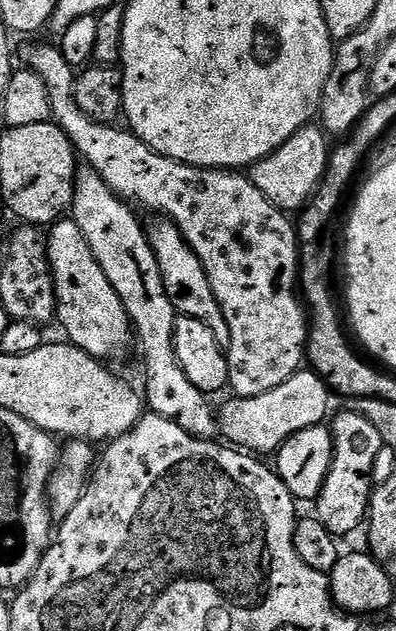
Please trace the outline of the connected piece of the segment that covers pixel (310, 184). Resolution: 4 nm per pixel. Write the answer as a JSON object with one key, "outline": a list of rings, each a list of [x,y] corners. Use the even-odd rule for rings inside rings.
{"outline":[[[310,125],[299,129],[286,143],[279,145],[279,149],[248,168],[248,177],[255,189],[259,189],[259,193],[271,201],[271,205],[286,213],[300,212],[312,200],[314,191],[320,187],[321,178],[325,175],[331,150],[328,141],[326,132],[320,126]]]}

